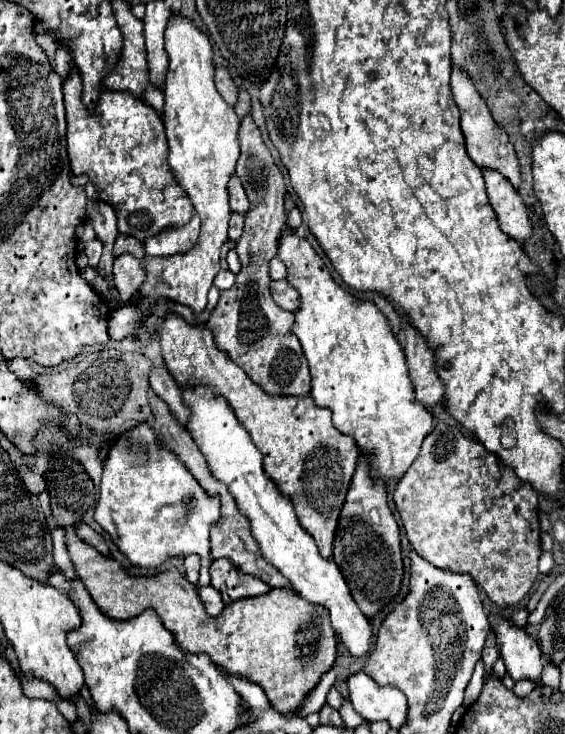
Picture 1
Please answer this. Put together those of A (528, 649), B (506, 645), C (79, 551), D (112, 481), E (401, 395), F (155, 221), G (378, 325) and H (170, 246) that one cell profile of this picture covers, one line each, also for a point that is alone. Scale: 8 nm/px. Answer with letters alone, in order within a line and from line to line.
A B
C
D
E G
F
H

